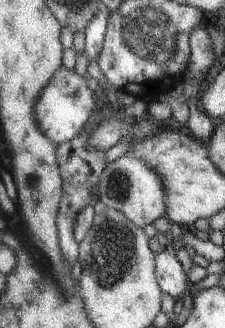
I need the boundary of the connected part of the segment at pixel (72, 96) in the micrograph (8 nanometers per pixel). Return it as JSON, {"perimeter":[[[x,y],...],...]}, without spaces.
{"perimeter":[[[61,67],[57,77],[53,77],[51,85],[47,85],[41,93],[41,101],[37,105],[37,121],[41,125],[41,131],[58,145],[77,138],[83,127],[89,123],[93,109],[97,107],[95,98],[83,75]]]}

